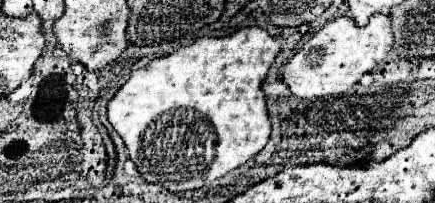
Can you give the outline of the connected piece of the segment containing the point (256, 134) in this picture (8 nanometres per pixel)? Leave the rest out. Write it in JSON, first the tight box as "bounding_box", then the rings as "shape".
{"bounding_box":[108,26,280,184],"shape":[[[248,26],[248,28],[240,28],[230,36],[224,38],[200,38],[190,46],[182,46],[176,52],[164,56],[164,58],[156,58],[152,60],[148,66],[136,70],[130,80],[116,92],[116,96],[110,100],[108,104],[108,120],[114,126],[114,130],[124,138],[124,144],[128,148],[130,158],[136,162],[140,174],[144,176],[144,180],[148,182],[186,182],[186,180],[198,180],[202,184],[214,182],[218,178],[222,178],[224,174],[236,170],[238,166],[246,164],[252,156],[256,156],[270,138],[270,120],[268,120],[268,110],[266,110],[266,98],[264,98],[264,90],[262,90],[262,82],[270,70],[270,66],[274,64],[274,58],[280,52],[280,42],[270,36],[264,28],[260,26]]]}

